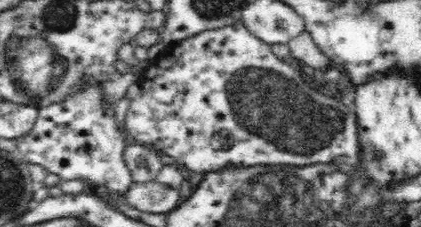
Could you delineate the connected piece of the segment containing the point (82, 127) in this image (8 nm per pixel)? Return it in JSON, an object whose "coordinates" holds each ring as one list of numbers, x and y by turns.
{"coordinates":[[90,86,69,95,61,103,38,108,31,134,16,140,17,151,28,163,47,166,49,171,61,174,64,180,84,181,88,188,105,186,125,196,134,183,122,156,127,142,116,126,113,108,102,109,99,98,98,86]]}

